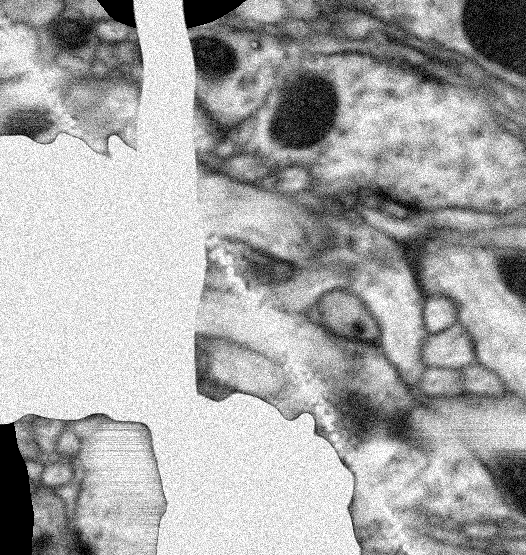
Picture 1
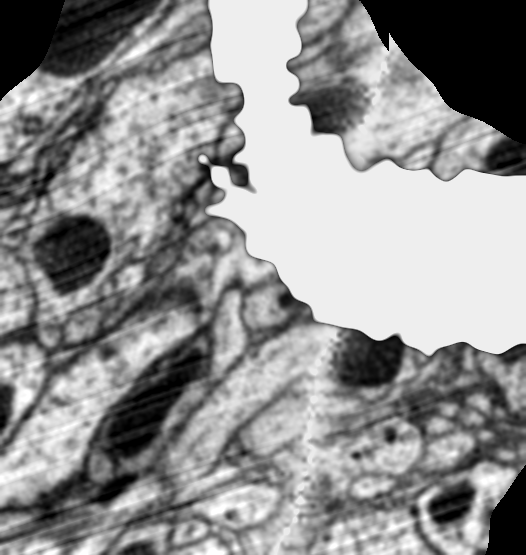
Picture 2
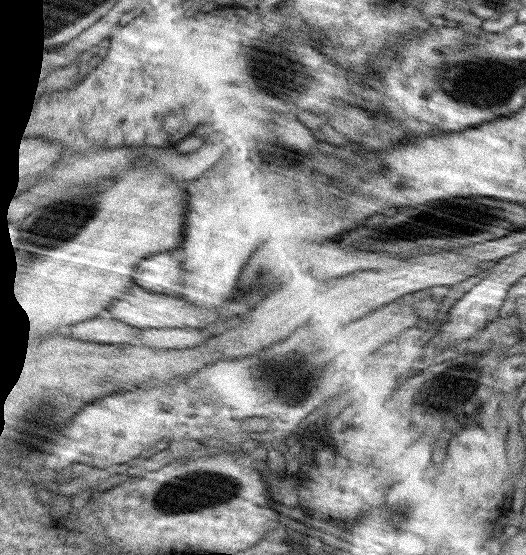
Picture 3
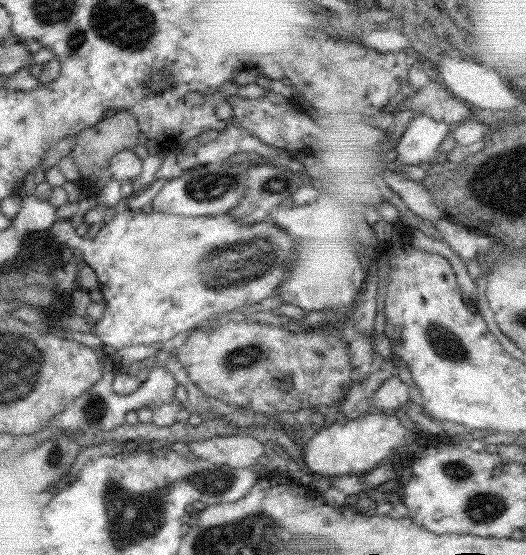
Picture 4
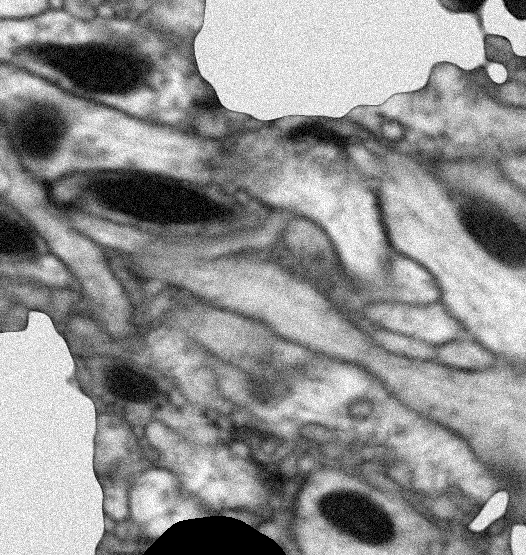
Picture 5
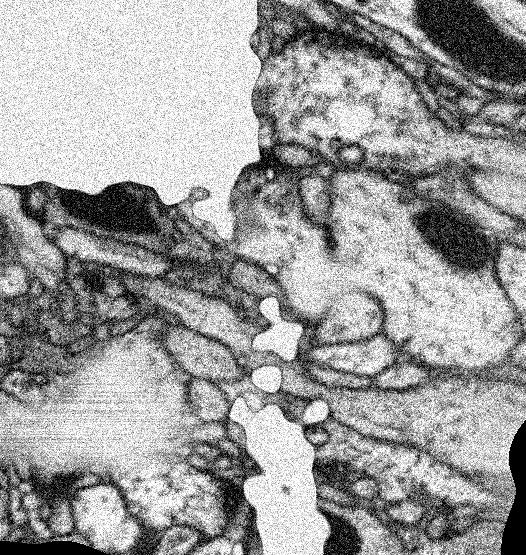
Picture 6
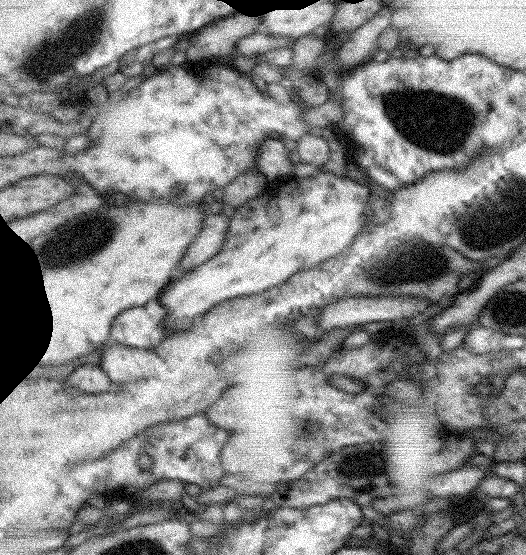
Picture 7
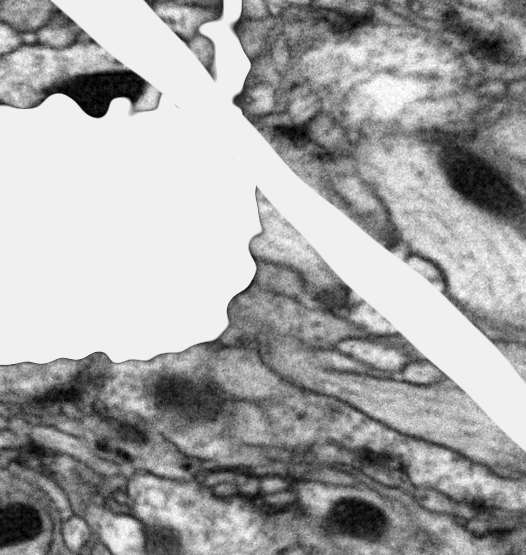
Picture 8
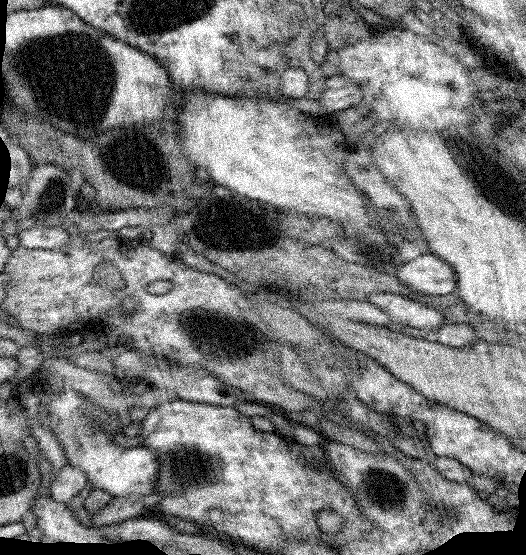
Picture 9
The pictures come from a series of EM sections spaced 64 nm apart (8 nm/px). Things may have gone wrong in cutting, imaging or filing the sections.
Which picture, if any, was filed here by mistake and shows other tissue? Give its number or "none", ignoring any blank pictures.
4

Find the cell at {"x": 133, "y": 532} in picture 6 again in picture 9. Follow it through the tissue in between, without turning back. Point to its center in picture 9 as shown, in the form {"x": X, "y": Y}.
{"x": 127, "y": 471}

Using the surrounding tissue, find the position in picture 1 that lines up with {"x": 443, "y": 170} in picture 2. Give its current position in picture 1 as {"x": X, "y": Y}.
{"x": 480, "y": 410}

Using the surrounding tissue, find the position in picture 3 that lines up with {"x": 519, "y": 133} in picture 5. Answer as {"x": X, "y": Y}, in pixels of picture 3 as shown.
{"x": 54, "y": 117}

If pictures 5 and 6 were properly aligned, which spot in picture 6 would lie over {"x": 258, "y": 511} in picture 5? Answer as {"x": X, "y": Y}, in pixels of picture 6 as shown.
{"x": 208, "y": 526}

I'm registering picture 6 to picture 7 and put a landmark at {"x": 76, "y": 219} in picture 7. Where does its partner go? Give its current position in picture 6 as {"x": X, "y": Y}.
{"x": 450, "y": 204}

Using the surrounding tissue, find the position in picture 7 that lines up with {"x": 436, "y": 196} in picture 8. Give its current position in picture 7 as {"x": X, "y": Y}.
{"x": 129, "y": 251}

